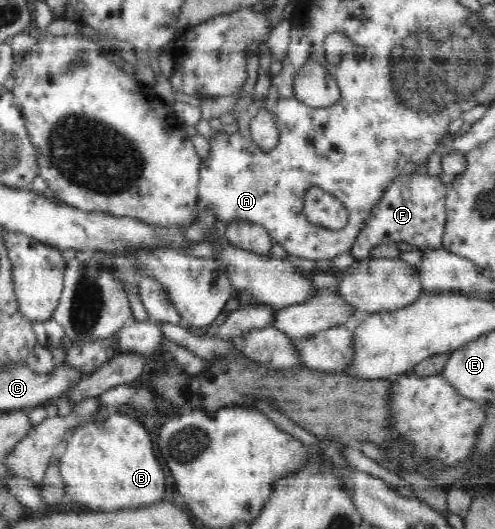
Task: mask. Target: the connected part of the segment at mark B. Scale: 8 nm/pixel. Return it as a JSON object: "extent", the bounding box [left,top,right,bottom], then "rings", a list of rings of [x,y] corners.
{"extent":[56,411,165,511],"rings":[[[115,411],[101,422],[91,420],[75,428],[58,452],[56,464],[68,499],[83,504],[90,511],[138,509],[155,504],[165,494],[165,474],[153,450],[153,436],[143,421],[127,412]]]}

